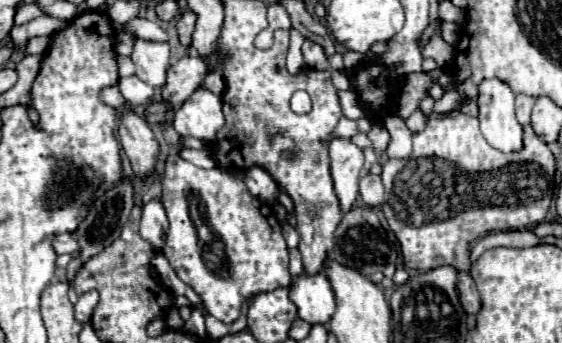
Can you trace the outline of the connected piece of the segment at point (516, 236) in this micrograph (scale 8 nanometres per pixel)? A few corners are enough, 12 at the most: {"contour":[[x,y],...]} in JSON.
{"contour":[[502,231],[482,237],[470,251],[470,261],[494,247],[534,247],[532,231]]}

